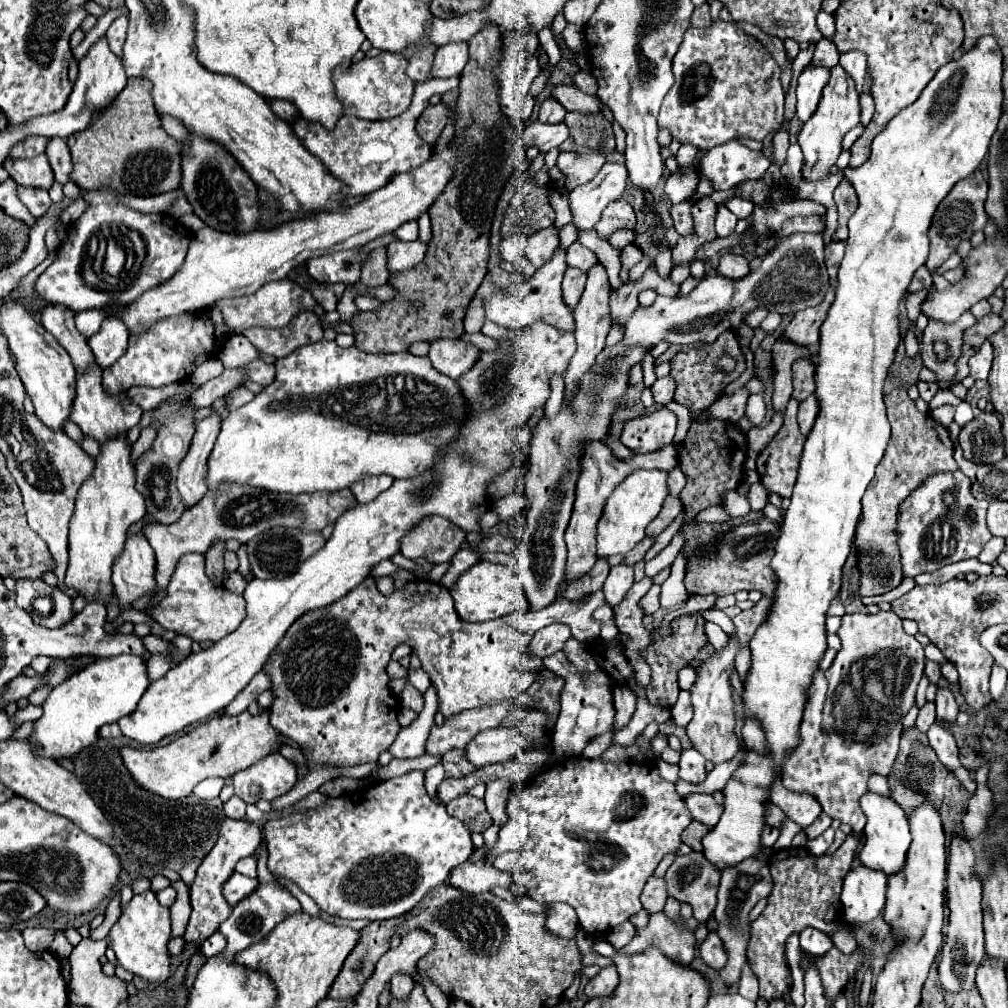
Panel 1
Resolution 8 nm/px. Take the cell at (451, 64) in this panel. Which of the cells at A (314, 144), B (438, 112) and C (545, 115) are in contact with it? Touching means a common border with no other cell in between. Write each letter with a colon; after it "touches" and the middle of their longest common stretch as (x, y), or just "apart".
A: touches (444, 78)
B: apart
C: apart

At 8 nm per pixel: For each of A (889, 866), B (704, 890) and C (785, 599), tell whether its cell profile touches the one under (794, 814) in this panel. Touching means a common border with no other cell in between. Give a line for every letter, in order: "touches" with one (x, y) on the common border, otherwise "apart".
A: apart
B: apart
C: touches (772, 786)

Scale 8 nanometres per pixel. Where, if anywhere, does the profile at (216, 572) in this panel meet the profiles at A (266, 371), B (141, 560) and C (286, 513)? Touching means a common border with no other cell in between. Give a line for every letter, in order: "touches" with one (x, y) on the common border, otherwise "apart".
A: apart
B: apart
C: touches (214, 544)

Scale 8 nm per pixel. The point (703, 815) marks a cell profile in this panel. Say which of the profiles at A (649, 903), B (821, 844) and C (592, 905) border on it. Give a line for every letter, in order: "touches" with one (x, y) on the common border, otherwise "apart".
A: apart
B: apart
C: touches (688, 808)

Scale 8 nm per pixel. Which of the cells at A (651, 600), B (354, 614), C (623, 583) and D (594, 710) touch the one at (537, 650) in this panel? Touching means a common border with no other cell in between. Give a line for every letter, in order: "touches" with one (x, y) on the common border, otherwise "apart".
A: apart
B: touches (541, 629)
C: apart
D: touches (550, 654)

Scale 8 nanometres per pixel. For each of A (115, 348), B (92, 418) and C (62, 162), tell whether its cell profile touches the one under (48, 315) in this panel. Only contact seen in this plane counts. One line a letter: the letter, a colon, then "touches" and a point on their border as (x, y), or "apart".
A: touches (91, 351)
B: touches (86, 370)
C: apart

